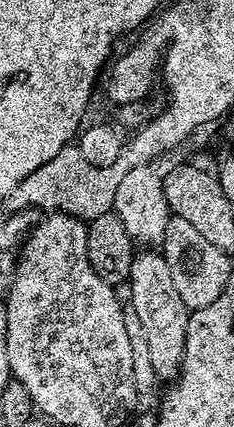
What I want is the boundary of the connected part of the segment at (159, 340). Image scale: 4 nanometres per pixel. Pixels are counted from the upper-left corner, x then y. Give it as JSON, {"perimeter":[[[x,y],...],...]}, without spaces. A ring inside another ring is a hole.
{"perimeter":[[[157,250],[140,251],[128,276],[131,284],[131,304],[146,332],[153,368],[160,381],[174,381],[181,373],[184,355],[188,352],[188,326],[192,309],[185,306],[185,300],[178,293],[177,282],[169,268],[168,260]]]}

